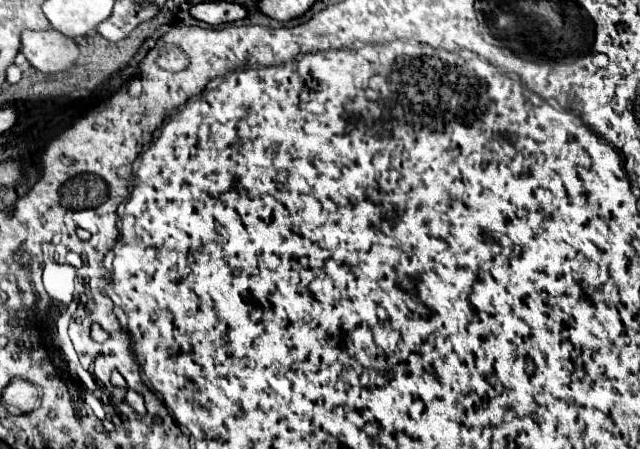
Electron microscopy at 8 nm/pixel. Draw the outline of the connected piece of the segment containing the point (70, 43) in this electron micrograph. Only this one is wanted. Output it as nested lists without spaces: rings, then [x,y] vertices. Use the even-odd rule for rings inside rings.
[[[24,31],[22,49],[26,59],[42,73],[66,71],[78,57],[78,45],[74,39],[60,35],[58,31]]]

